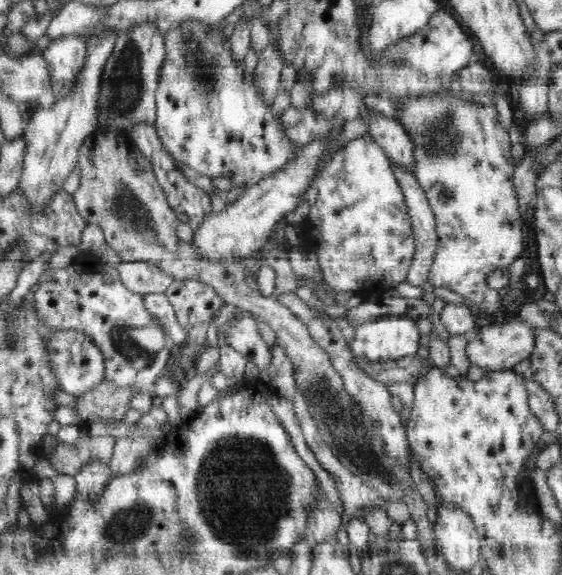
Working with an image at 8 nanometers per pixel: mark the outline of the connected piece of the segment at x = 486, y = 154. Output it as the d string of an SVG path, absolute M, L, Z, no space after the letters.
M447 85L443 90L441 91L435 91L434 93L423 93L422 95L409 95L408 97L401 97L400 99L394 99L393 104L395 104L395 110L399 112L399 122L405 127L405 130L407 130L407 134L411 137L414 149L413 149L413 154L414 154L414 175L417 177L418 183L420 184L420 187L425 191L425 194L427 195L427 198L429 199L429 204L430 207L432 208L435 221L436 221L436 231L437 231L437 236L438 236L438 247L437 250L435 251L435 256L433 259L433 264L431 265L431 268L429 269L429 274L427 275L426 280L429 282L429 284L432 284L432 286L436 287L447 287L448 289L451 289L454 292L457 292L457 294L461 294L463 298L467 298L478 308L481 308L482 310L485 310L488 312L488 314L494 314L496 312L499 312L499 310L503 310L505 307L503 307L503 297L499 295L499 291L491 288L489 284L487 284L487 279L489 278L489 274L491 272L495 272L495 270L509 270L509 266L515 262L515 260L519 259L521 254L523 254L523 223L522 223L522 218L519 216L519 209L518 209L518 203L517 203L517 192L516 188L513 182L514 178L514 170L515 166L513 166L513 162L511 162L511 142L509 141L509 131L507 131L507 128L501 124L499 121L499 116L497 115L497 110L495 109L493 104L488 103L485 101L485 103L479 104L477 102L469 102L469 101L463 101L463 99L455 97L451 94L447 94L444 89L447 88Z

